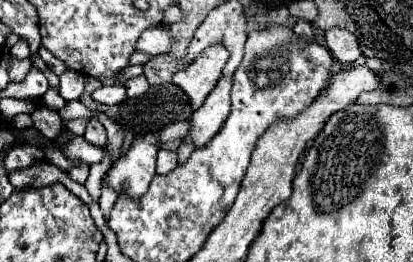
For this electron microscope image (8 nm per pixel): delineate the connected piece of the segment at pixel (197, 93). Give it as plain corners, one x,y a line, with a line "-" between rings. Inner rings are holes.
211,45
193,61
193,65
181,69
181,73
173,75
173,83
179,85
191,99
193,109
197,109
207,95
213,91
217,81
221,79
221,71
229,59
229,53
221,45

